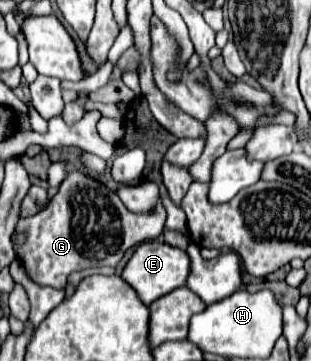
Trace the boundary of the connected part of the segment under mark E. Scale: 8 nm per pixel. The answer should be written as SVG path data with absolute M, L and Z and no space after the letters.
M155 239L155 241L141 243L135 249L135 253L129 259L129 263L125 265L121 277L137 291L141 301L151 305L151 301L171 293L177 287L183 287L187 281L187 273L191 273L191 257L187 257L187 251L175 249L175 247L167 245L165 241Z

